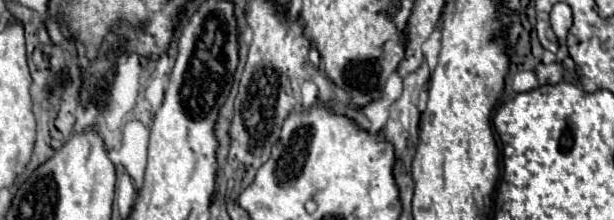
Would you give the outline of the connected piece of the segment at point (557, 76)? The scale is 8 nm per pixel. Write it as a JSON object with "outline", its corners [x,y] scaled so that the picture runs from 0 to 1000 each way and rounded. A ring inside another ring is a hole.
{"outline":[[[881,286],[871,314],[871,341],[875,341],[878,386],[904,386],[917,359],[917,305],[914,305],[914,286],[894,286],[894,295]]]}

